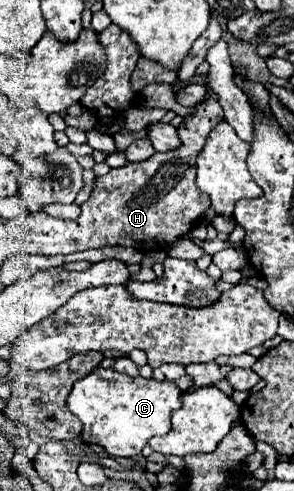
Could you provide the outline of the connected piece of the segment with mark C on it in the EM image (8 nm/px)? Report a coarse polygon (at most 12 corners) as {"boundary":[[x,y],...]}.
{"boundary":[[95,368],[69,410],[81,438],[139,456],[171,430],[175,382]]}

